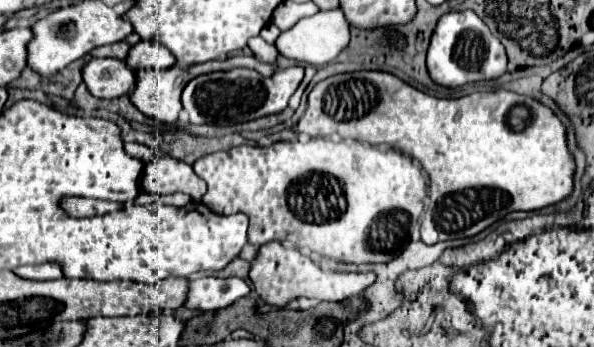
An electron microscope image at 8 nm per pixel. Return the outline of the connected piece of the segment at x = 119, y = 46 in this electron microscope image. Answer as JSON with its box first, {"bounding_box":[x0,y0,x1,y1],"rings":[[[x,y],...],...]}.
{"bounding_box":[91,42,131,60],"rings":[[[117,42],[117,44],[109,44],[109,46],[99,46],[91,52],[91,56],[109,56],[109,58],[117,58],[117,60],[123,60],[127,58],[131,46],[127,42]]]}

